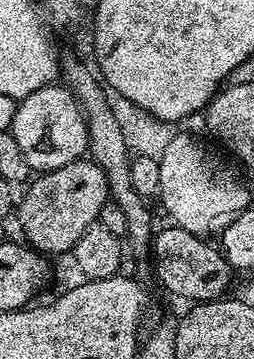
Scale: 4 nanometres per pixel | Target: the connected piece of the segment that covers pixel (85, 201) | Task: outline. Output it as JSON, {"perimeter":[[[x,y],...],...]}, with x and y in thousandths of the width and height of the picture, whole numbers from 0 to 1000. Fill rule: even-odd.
{"perimeter":[[[327,440],[138,496],[106,515],[110,529],[63,579],[98,671],[154,705],[256,710],[299,685],[339,635],[382,621],[398,582],[429,560],[413,482],[378,451]]]}

